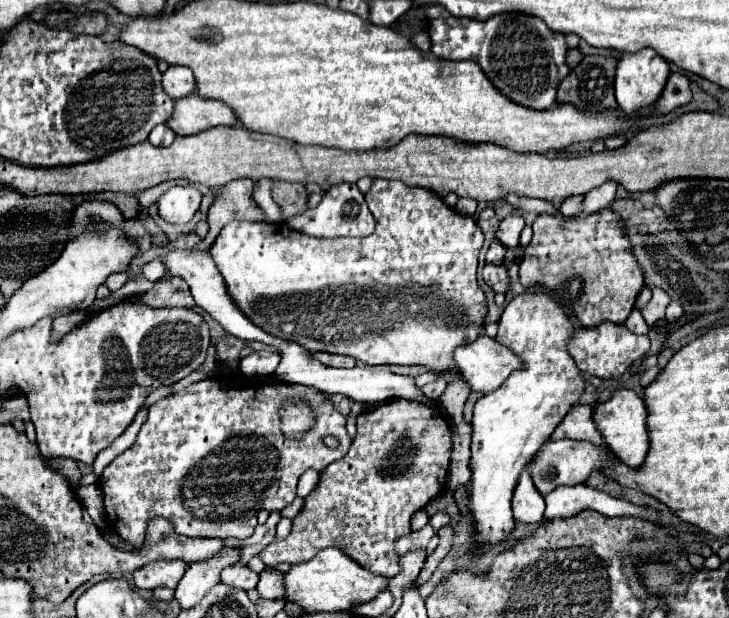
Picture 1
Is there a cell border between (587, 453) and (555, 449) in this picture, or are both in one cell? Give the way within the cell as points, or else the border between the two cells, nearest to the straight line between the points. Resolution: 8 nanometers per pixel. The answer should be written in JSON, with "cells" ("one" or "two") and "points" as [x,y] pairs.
{"cells":"one","points":[[572,458]]}

